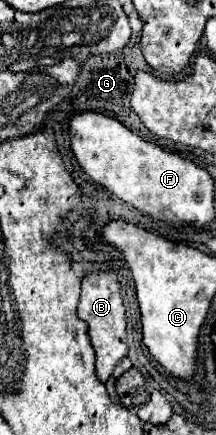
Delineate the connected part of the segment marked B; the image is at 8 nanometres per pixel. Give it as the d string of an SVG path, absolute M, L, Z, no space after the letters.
M94 270L82 278L82 294L78 304L78 316L88 324L88 336L96 352L96 376L106 382L120 358L128 354L126 346L126 316L120 296L120 284L114 272Z

